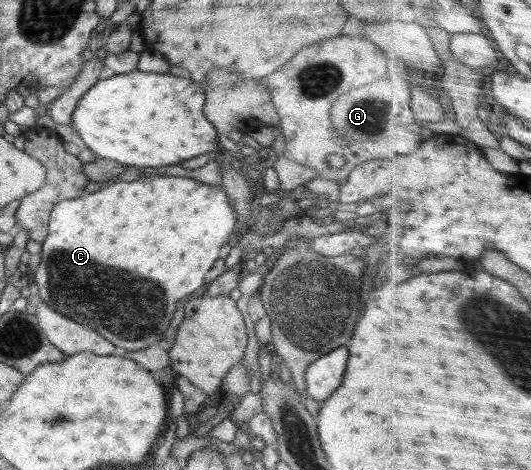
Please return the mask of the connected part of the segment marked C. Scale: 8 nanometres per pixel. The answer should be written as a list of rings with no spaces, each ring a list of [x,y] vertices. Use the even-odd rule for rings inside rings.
[[[148,177],[148,179],[123,179],[122,181],[111,182],[101,187],[98,191],[82,194],[74,199],[65,199],[58,202],[50,212],[48,234],[42,242],[40,263],[34,275],[30,275],[32,281],[36,281],[36,287],[40,291],[41,301],[48,304],[64,317],[70,317],[72,321],[94,329],[102,337],[105,337],[112,345],[125,350],[136,351],[146,346],[157,345],[168,329],[178,301],[189,299],[191,293],[195,293],[204,285],[206,273],[212,269],[216,260],[220,257],[220,249],[228,244],[228,239],[234,231],[240,218],[235,213],[226,190],[221,184],[218,186],[202,183],[198,180],[180,177]]]

